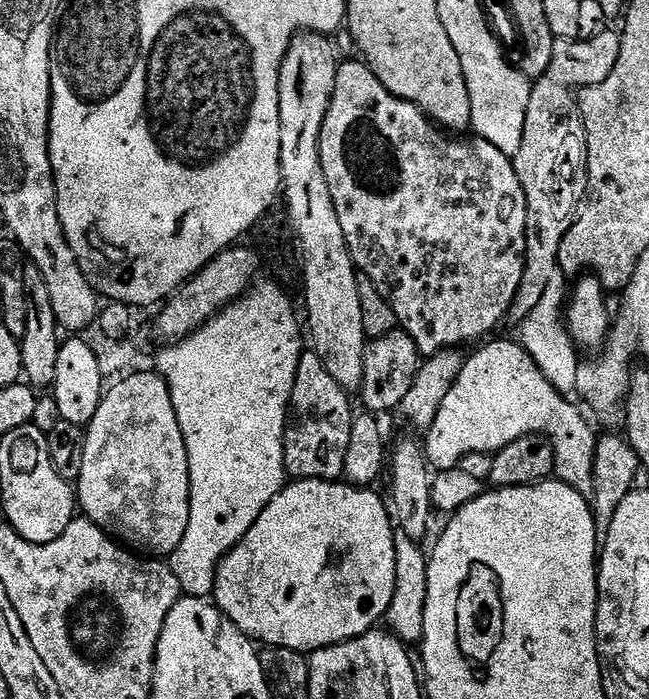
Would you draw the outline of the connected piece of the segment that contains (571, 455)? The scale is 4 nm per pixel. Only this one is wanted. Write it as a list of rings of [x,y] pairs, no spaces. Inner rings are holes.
[[[515,339],[495,340],[488,342],[493,344],[480,346],[485,348],[477,347],[477,352],[465,359],[450,394],[446,394],[432,427],[427,429],[428,441],[423,441],[422,447],[429,465],[436,470],[455,468],[468,454],[495,454],[510,446],[510,442],[518,442],[518,438],[543,434],[551,440],[552,449],[556,452],[555,475],[572,488],[585,494],[591,493],[598,432],[588,425],[587,418],[571,404],[571,399],[561,396],[558,390],[554,390],[554,386],[550,386],[542,370],[538,370],[534,358],[530,358],[528,351],[519,342]]]

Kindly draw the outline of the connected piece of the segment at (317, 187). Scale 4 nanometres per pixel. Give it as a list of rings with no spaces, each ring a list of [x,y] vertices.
[[[301,32],[293,38],[290,46],[286,50],[286,58],[280,67],[280,81],[278,82],[278,102],[280,103],[280,121],[282,122],[282,150],[280,151],[280,179],[282,181],[282,200],[288,203],[288,220],[292,223],[292,228],[296,231],[295,239],[298,241],[298,256],[304,259],[304,300],[308,303],[308,320],[312,323],[312,328],[316,331],[317,344],[314,351],[320,357],[322,366],[330,370],[334,382],[342,386],[349,394],[359,393],[362,386],[362,376],[364,374],[364,345],[366,337],[362,326],[362,306],[360,305],[360,295],[358,294],[358,282],[356,277],[358,269],[352,263],[352,255],[346,246],[346,234],[342,234],[342,225],[338,222],[338,214],[334,210],[334,202],[330,198],[330,186],[326,186],[326,174],[322,174],[322,158],[320,157],[320,135],[322,134],[322,122],[326,118],[326,110],[330,106],[330,98],[334,94],[334,82],[336,72],[341,66],[342,60],[336,51],[335,43],[327,35],[319,32]]]

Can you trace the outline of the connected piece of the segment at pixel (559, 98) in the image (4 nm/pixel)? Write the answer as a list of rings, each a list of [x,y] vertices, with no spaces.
[[[616,30],[600,32],[589,40],[557,40],[554,58],[550,58],[550,70],[546,70],[546,74],[533,83],[530,106],[526,110],[526,130],[522,134],[522,150],[518,150],[514,157],[518,182],[522,182],[522,190],[526,194],[528,217],[524,273],[510,313],[513,321],[524,320],[526,314],[538,306],[550,277],[560,267],[562,242],[572,229],[572,208],[566,201],[560,200],[559,148],[564,144],[563,132],[571,128],[579,129],[582,124],[576,91],[606,82],[618,62],[619,53],[620,32]]]

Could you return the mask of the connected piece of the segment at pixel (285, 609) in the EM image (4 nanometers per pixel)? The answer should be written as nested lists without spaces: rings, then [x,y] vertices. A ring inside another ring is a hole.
[[[293,479],[291,482],[285,483],[284,489],[269,502],[266,510],[262,510],[262,514],[258,514],[258,522],[254,522],[254,526],[250,526],[250,530],[244,535],[242,542],[238,542],[238,546],[229,550],[224,556],[224,561],[218,566],[214,593],[216,607],[226,614],[226,618],[230,618],[230,622],[234,622],[234,626],[238,626],[238,630],[246,633],[249,640],[259,642],[269,648],[285,648],[305,654],[317,652],[320,648],[334,646],[373,631],[385,619],[391,602],[394,601],[395,580],[398,578],[398,573],[395,562],[397,529],[394,527],[394,520],[390,515],[390,508],[385,497],[383,500],[378,493],[372,491],[376,490],[368,486],[357,486],[351,482],[330,480]]]

